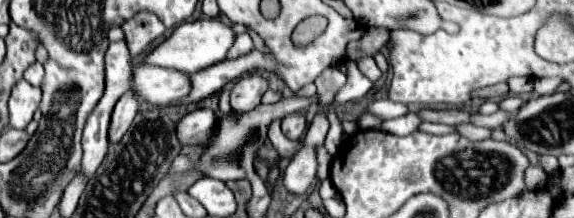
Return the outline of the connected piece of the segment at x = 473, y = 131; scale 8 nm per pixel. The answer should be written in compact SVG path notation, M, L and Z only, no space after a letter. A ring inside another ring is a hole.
M459 125L457 127L459 135L471 139L471 141L483 141L483 139L491 139L491 129L487 127L477 127L477 125Z

